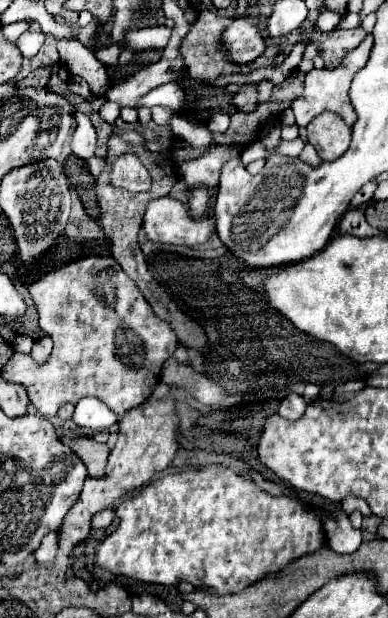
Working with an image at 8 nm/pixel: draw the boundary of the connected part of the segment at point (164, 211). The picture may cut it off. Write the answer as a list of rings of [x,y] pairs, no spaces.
[[[172,197],[154,199],[144,213],[144,231],[152,241],[192,247],[206,243],[214,229],[214,217],[194,219],[182,201]]]

